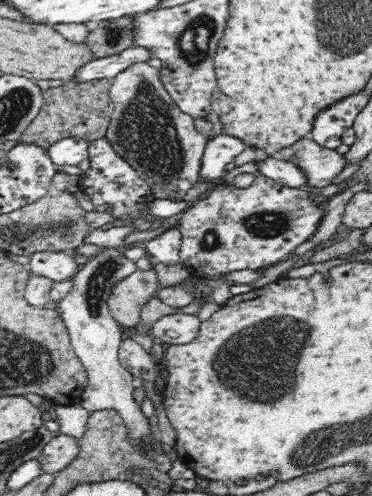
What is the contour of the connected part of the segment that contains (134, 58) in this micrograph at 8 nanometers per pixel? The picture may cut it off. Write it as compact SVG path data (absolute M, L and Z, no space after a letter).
M129 47L119 54L85 62L71 81L86 83L95 79L111 80L119 72L123 72L127 66L135 62L145 62L151 57L151 53L145 47Z

